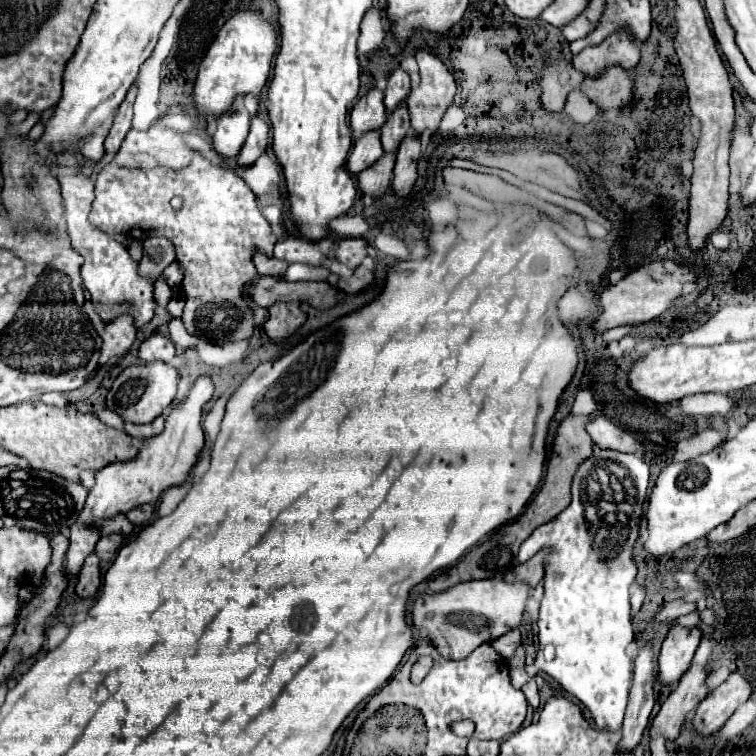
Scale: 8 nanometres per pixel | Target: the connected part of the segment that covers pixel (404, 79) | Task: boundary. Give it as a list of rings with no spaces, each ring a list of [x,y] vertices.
[[[402,68],[392,70],[388,76],[388,88],[384,94],[386,110],[388,112],[394,110],[394,106],[398,106],[398,102],[404,102],[408,94],[410,94],[410,76]]]

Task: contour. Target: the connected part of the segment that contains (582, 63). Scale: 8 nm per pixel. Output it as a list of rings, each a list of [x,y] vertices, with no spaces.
[[[618,32],[606,38],[606,42],[586,48],[572,58],[572,64],[578,72],[590,78],[598,78],[608,66],[620,64],[624,70],[630,70],[640,60],[640,46],[626,32]]]

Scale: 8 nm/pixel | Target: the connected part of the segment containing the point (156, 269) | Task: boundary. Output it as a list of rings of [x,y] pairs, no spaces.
[[[148,238],[142,244],[140,276],[150,278],[152,282],[162,274],[162,270],[174,262],[174,248],[166,238]]]

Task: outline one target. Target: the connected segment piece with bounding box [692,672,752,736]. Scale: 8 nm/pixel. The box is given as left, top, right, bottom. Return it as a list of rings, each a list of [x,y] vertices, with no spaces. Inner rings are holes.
[[[732,672],[724,684],[712,690],[696,708],[692,718],[694,732],[710,736],[718,732],[726,720],[742,706],[752,694],[752,684],[740,672]]]

